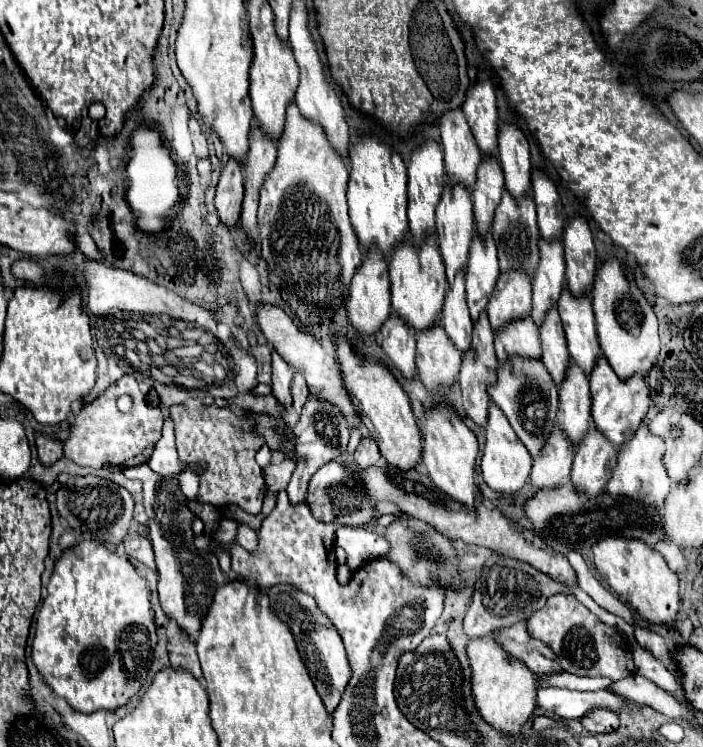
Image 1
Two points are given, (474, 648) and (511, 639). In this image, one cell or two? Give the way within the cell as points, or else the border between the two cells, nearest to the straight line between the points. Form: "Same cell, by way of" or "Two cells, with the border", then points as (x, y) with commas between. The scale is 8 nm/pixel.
Two cells, with the border (494, 633), (494, 637), (503, 645), (503, 648), (507, 650), (507, 652), (510, 654), (510, 657), (515, 657), (525, 662), (525, 664), (538, 676)

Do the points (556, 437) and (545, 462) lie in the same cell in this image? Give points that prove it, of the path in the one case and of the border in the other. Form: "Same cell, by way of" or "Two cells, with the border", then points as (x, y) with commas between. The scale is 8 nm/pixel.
Same cell, by way of (559, 462)

